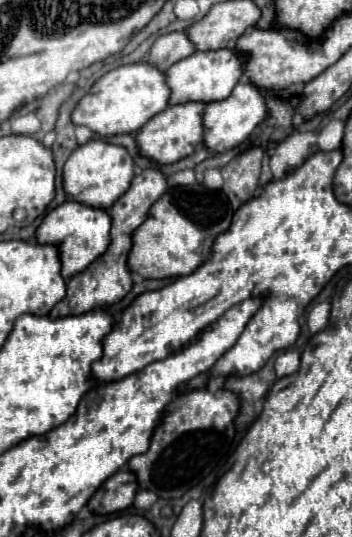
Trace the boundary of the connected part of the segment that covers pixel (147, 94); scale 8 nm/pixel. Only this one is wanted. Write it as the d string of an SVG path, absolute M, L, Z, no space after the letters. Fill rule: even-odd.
M148 62L118 66L92 84L88 94L80 98L80 102L72 110L70 120L76 126L90 128L98 136L132 134L168 106L168 94L170 90L164 82L164 74Z

